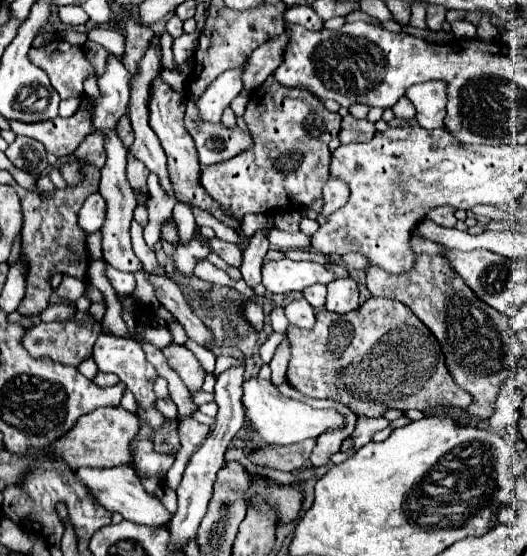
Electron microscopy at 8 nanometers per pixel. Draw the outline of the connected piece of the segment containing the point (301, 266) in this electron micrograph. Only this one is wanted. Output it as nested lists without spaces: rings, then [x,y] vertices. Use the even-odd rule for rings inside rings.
[[[283,258],[279,262],[269,262],[263,266],[263,286],[273,294],[303,292],[313,284],[329,284],[335,274],[323,264],[315,262],[295,262]]]

